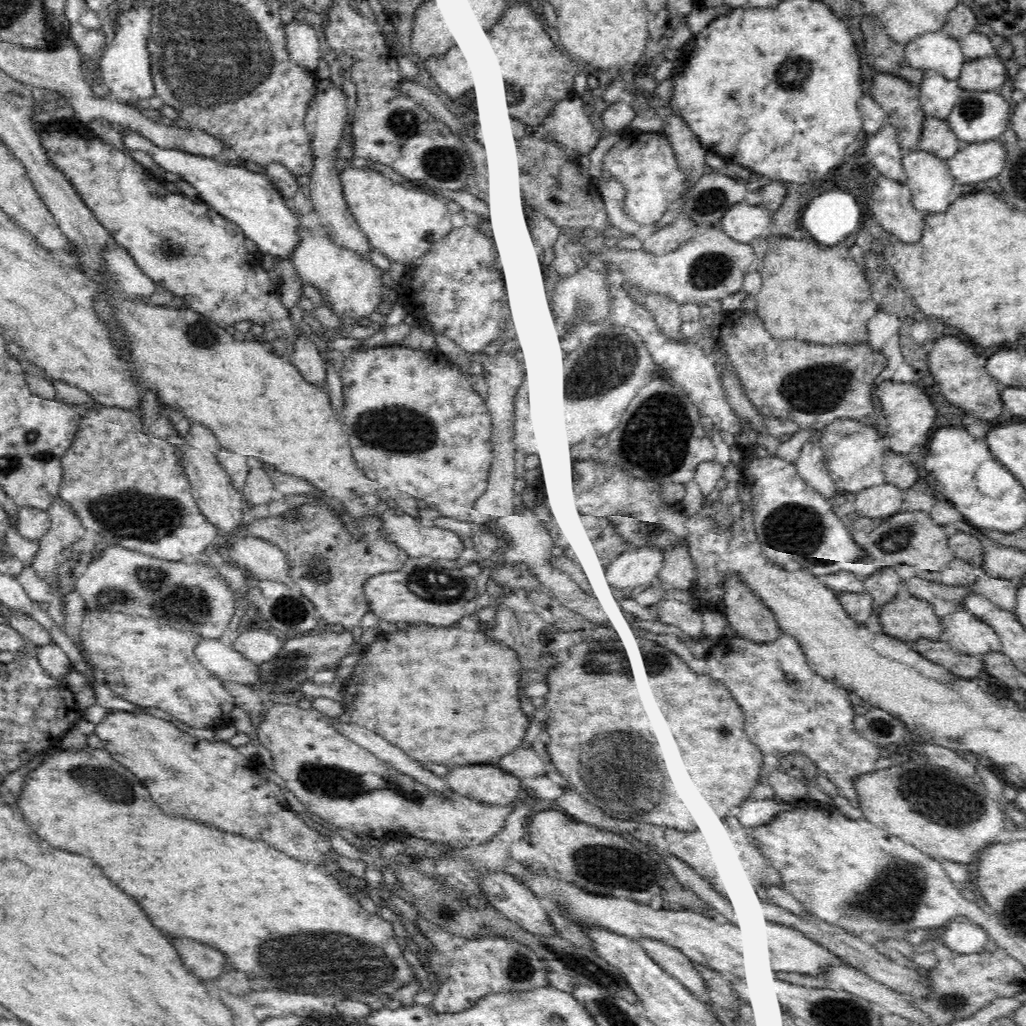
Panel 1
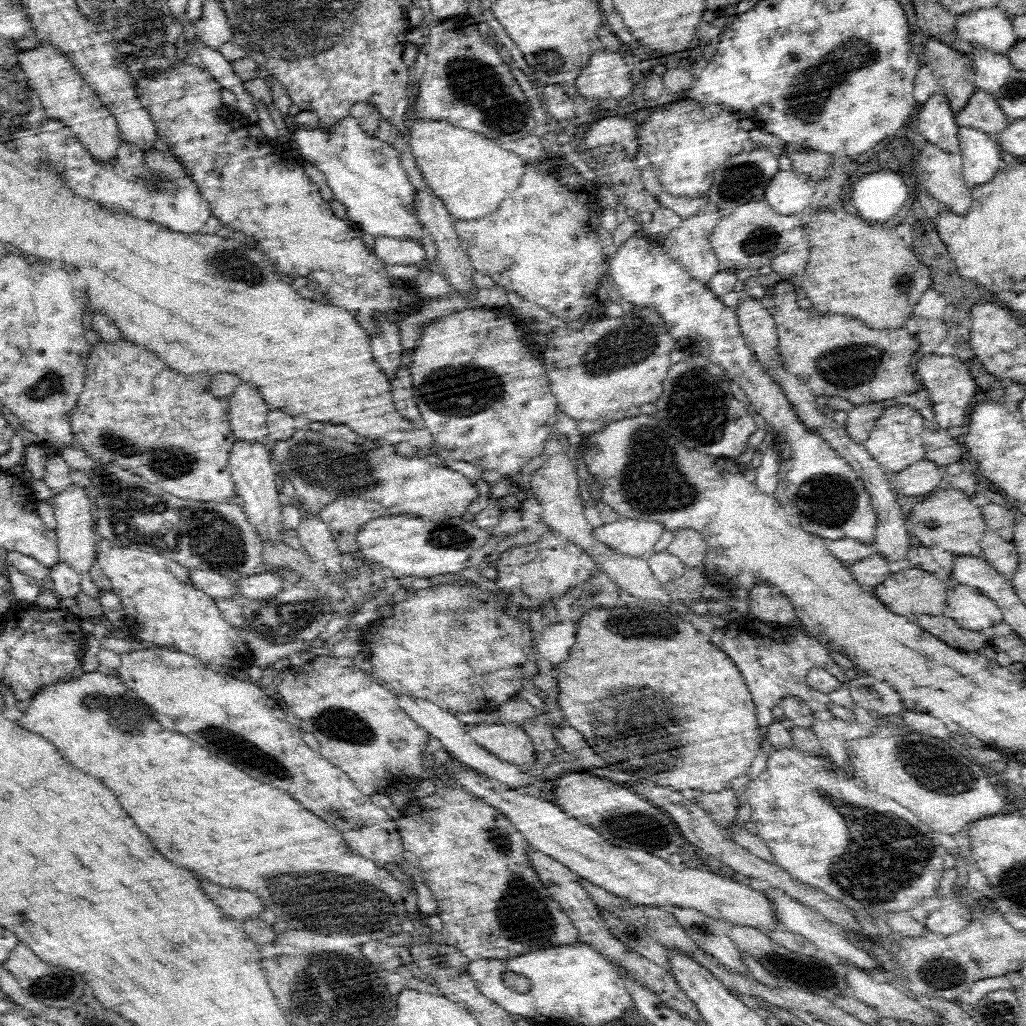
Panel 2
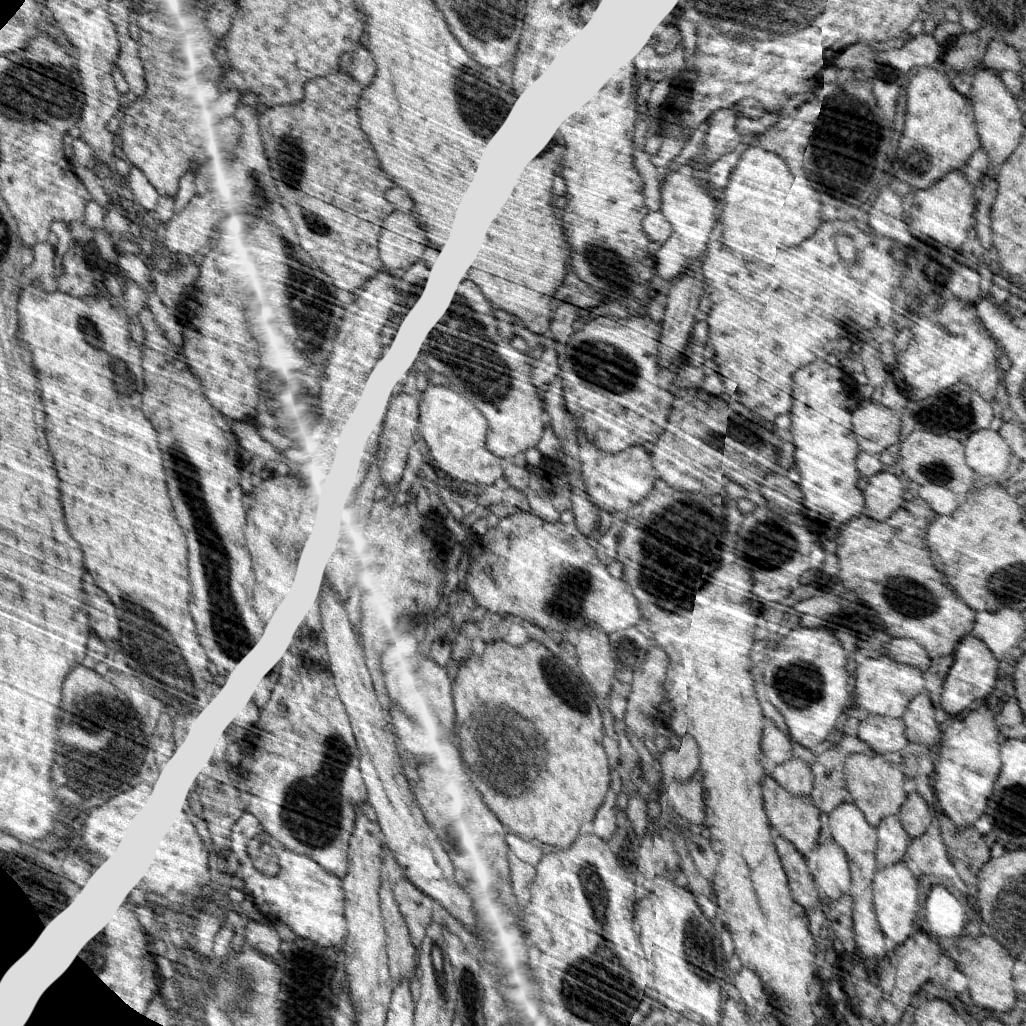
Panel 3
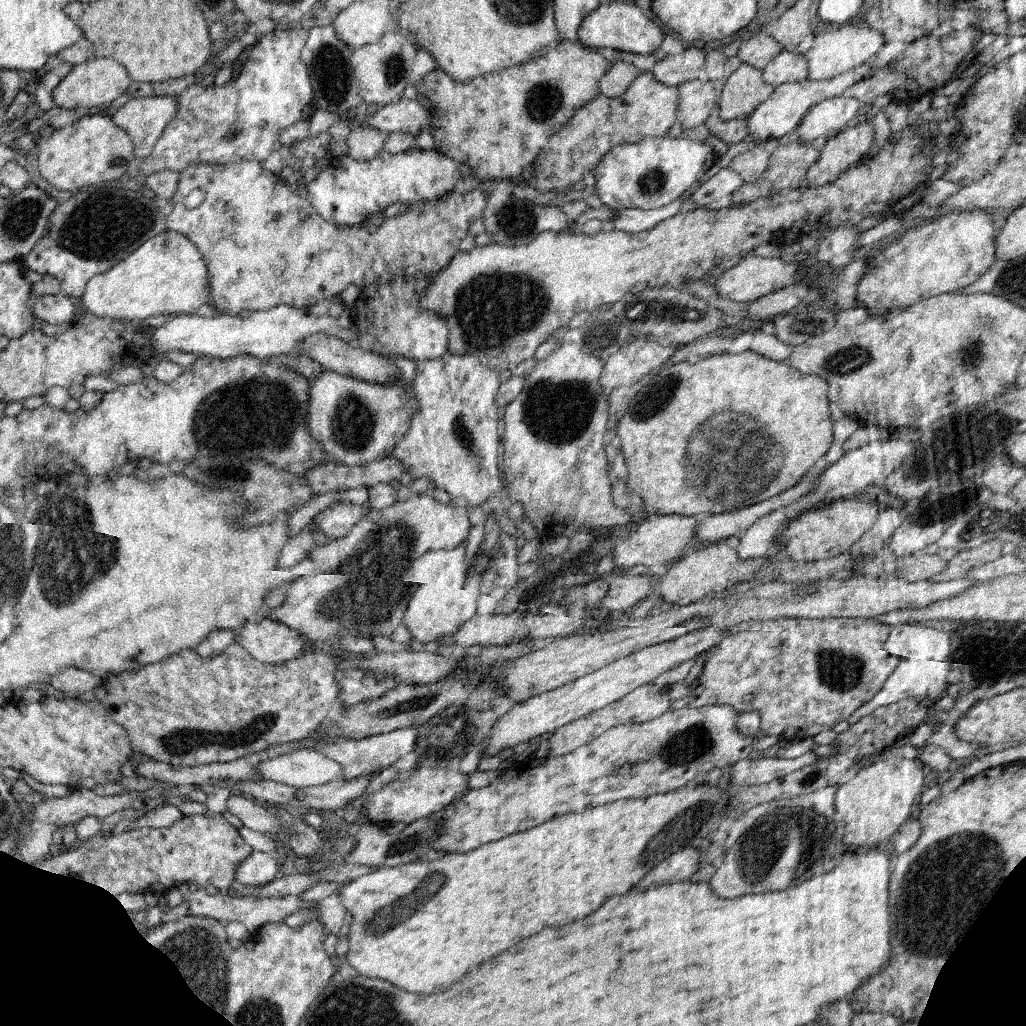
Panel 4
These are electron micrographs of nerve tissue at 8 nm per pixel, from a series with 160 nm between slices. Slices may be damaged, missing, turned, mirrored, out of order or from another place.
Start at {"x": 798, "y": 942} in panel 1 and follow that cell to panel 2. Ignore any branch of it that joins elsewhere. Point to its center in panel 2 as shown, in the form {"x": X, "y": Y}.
{"x": 638, "y": 876}

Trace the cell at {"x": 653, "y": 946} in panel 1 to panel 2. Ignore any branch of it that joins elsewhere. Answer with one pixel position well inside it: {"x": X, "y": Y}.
{"x": 712, "y": 935}

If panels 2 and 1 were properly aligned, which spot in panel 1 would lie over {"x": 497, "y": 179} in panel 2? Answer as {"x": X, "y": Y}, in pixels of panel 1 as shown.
{"x": 425, "y": 231}

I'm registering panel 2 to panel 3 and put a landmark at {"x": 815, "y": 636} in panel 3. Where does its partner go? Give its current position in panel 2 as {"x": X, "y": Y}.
{"x": 803, "y": 458}

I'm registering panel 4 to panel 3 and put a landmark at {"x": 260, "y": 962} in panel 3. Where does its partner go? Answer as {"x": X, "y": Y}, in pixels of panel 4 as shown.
{"x": 986, "y": 697}

